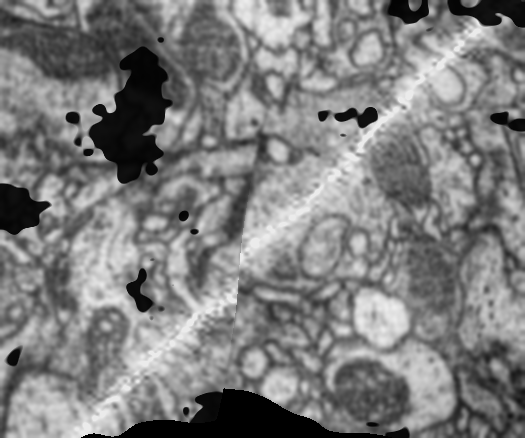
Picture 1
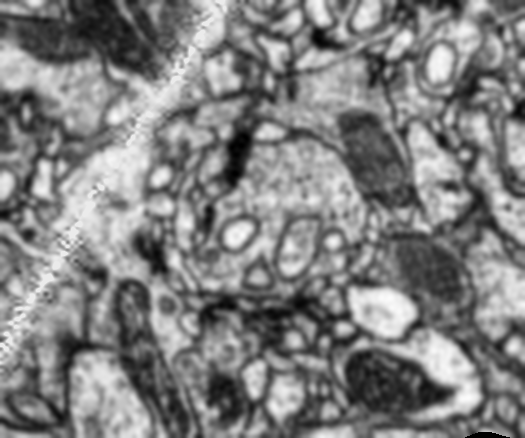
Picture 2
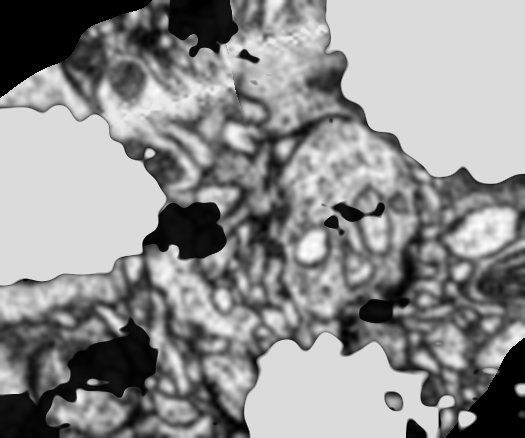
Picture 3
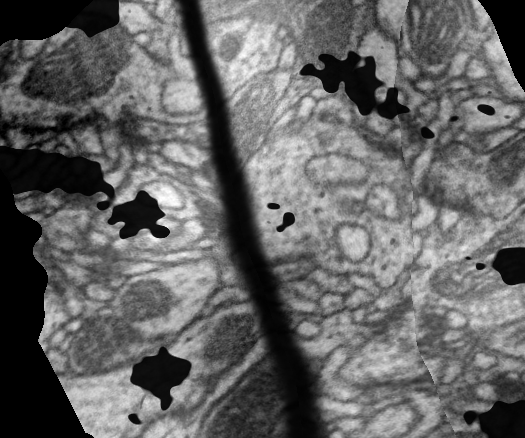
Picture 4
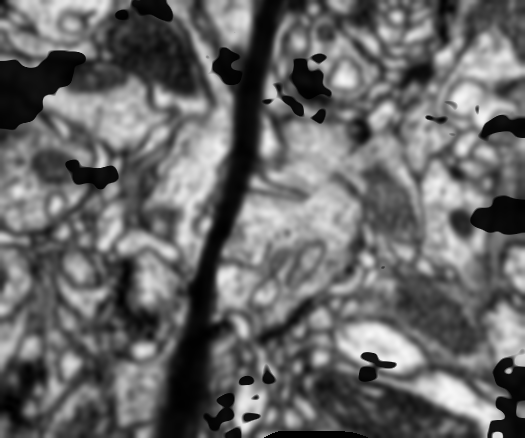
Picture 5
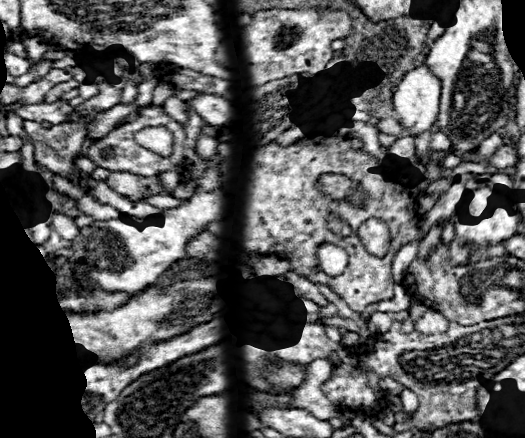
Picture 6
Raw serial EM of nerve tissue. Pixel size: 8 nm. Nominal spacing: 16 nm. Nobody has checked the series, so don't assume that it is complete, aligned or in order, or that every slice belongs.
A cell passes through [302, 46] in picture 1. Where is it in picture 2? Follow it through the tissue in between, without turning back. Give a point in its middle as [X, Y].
[293, 21]

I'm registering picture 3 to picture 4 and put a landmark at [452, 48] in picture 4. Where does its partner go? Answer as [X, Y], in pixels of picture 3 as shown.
[503, 299]

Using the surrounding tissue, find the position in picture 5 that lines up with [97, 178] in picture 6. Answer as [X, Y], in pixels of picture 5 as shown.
[301, 17]

